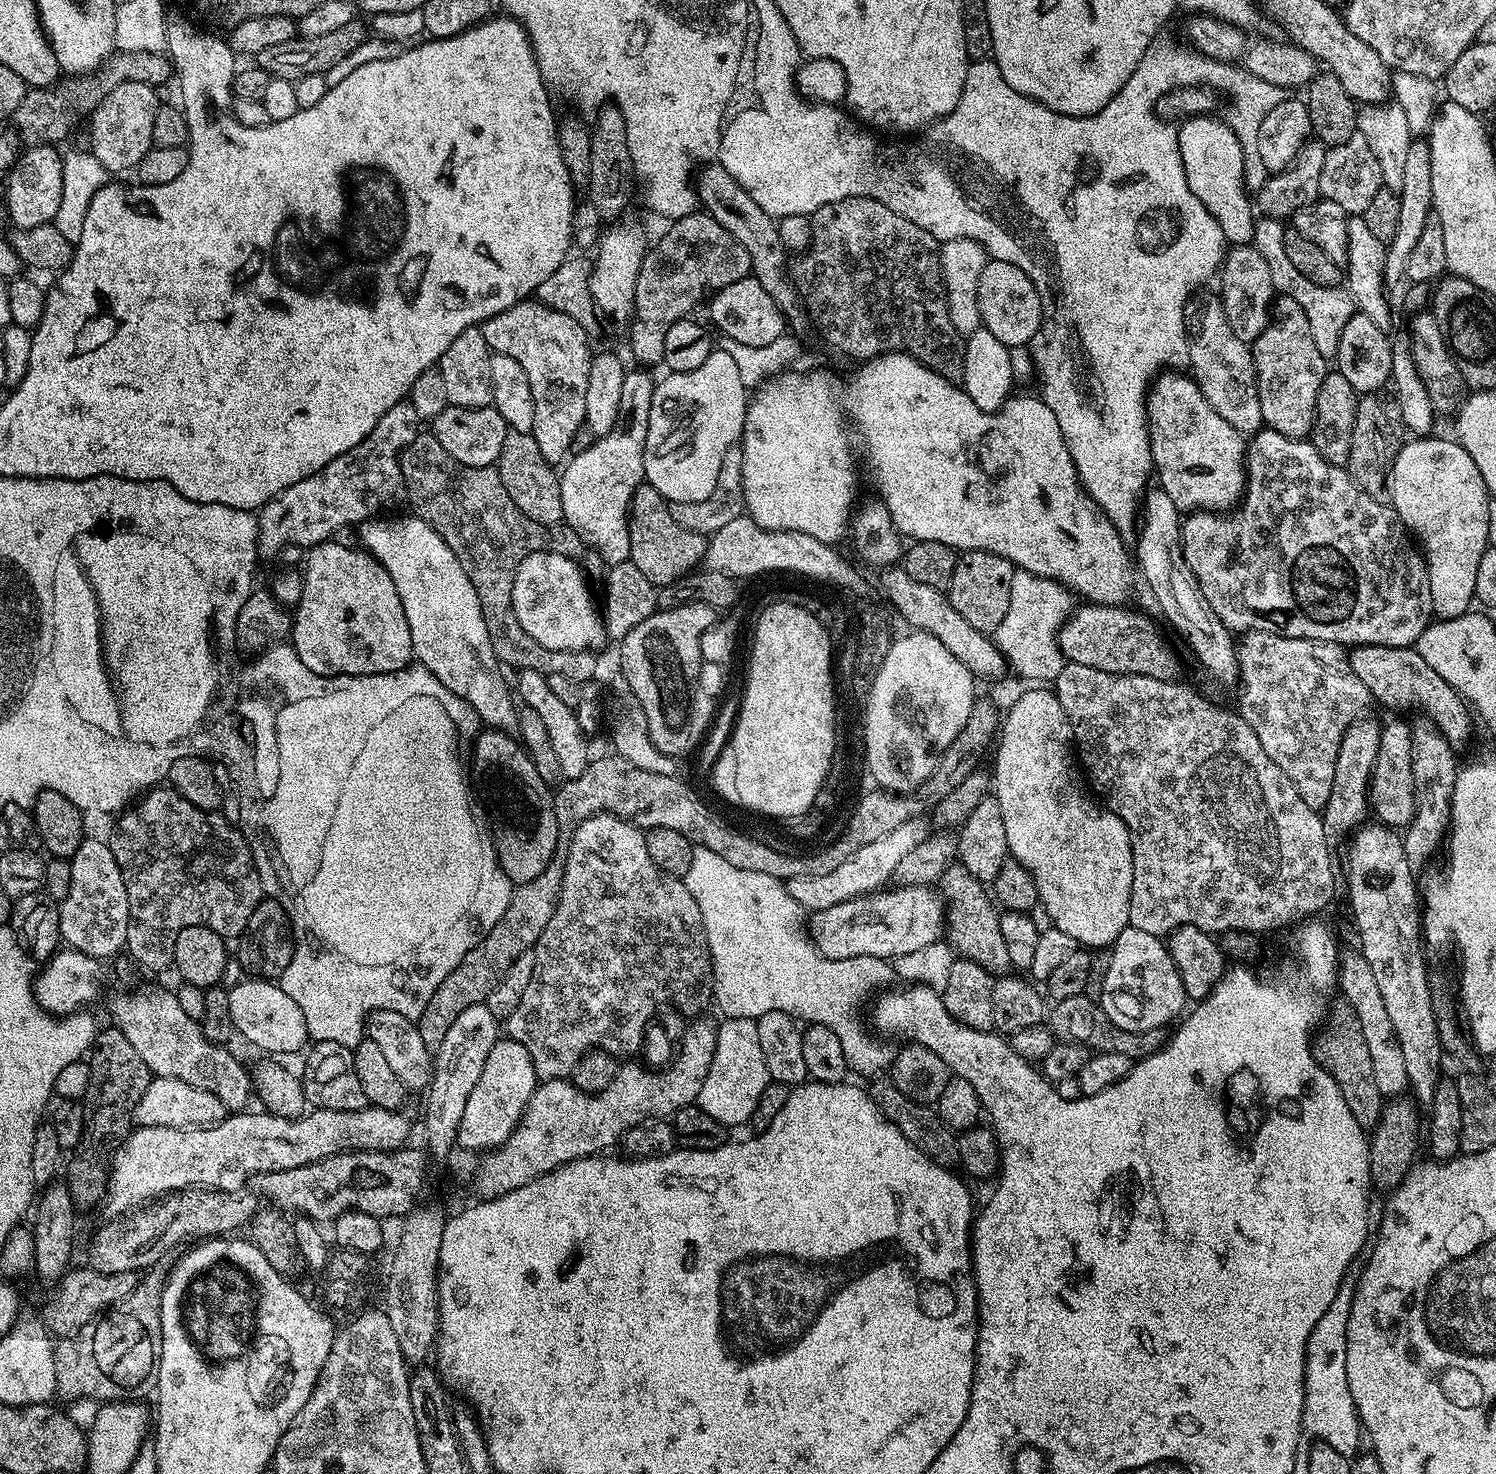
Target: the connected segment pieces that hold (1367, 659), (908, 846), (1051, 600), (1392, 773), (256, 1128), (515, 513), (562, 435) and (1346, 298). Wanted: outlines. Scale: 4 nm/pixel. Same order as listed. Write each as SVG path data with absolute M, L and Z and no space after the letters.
M1357 644L1355 647L1351 649L1347 653L1348 665L1350 666L1350 670L1354 670L1354 674L1358 674L1358 679L1362 681L1362 686L1366 686L1366 690L1368 691L1369 697L1373 701L1376 700L1380 704L1385 704L1388 708L1400 708L1403 706L1407 700L1413 700L1414 703L1420 707L1419 711L1423 713L1423 715L1427 716L1428 719L1434 722L1434 726L1438 726L1438 730L1442 733L1442 735L1446 738L1446 742L1450 744L1450 746L1454 749L1460 750L1463 749L1462 746L1467 742L1468 739L1472 736L1472 720L1474 724L1474 716L1470 711L1469 705L1466 703L1463 696L1460 696L1453 688L1450 686L1450 682L1446 682L1446 678L1442 678L1438 675L1429 664L1422 658L1422 654L1418 654L1415 650L1415 647L1411 648L1395 648L1394 646L1374 646L1373 644Z
M923 815L911 816L902 826L894 826L890 834L882 834L882 838L874 838L874 842L866 842L866 846L858 846L846 862L840 863L829 872L813 871L810 876L799 876L786 881L788 893L795 898L801 909L809 913L830 910L830 906L838 906L842 902L852 900L856 896L866 896L870 892L881 891L889 883L888 879L896 876L896 870L902 858L910 854L930 835L930 824Z
M1019 570L1010 582L1010 607L1002 626L994 633L996 645L1004 655L1007 667L1020 676L1032 680L1028 682L1054 682L1066 663L1060 652L1060 627L1073 611L1073 593L1055 578L1031 576Z
M1384 720L1380 725L1378 758L1372 767L1372 781L1368 783L1368 803L1375 819L1390 828L1403 830L1412 821L1416 809L1412 781L1412 738L1410 724L1404 720Z
M371 1106L357 1112L339 1112L318 1108L300 1116L288 1119L269 1115L264 1110L240 1110L225 1115L223 1120L208 1127L184 1129L137 1127L113 1151L108 1170L107 1188L102 1201L105 1217L119 1218L138 1208L151 1204L173 1192L186 1188L211 1188L213 1192L239 1192L249 1183L251 1177L263 1172L294 1170L318 1162L322 1158L339 1156L345 1150L362 1152L394 1152L409 1143L408 1131L412 1124L403 1111L391 1112L385 1108Z
M421 431L419 436L414 438L414 442L410 442L410 446L406 446L406 450L400 455L400 469L404 475L404 486L406 489L406 500L410 505L411 511L428 523L434 531L436 531L446 545L454 552L458 562L462 564L462 570L466 570L466 578L470 578L470 582L474 586L474 590L478 594L478 602L482 606L482 618L486 618L486 634L490 634L490 646L494 646L494 654L501 665L508 664L513 670L525 668L526 670L538 670L545 674L566 674L566 678L570 678L575 684L581 686L586 685L593 679L596 672L596 660L591 651L587 652L559 652L558 650L546 650L546 646L542 646L538 642L534 642L534 638L530 638L530 634L526 634L526 630L522 630L522 626L518 622L518 618L514 614L514 606L512 605L512 583L514 582L514 574L518 570L518 566L522 562L522 558L526 558L531 552L540 552L540 544L548 544L548 536L540 536L540 532L536 532L536 523L530 518L524 516L522 510L518 510L518 506L514 506L514 498L510 498L510 494L506 490L506 486L500 477L499 467L491 468L475 468L474 466L466 466L462 462L458 462L446 450L442 450L442 442L438 442L438 438L432 435L431 431Z
M535 298L510 306L510 310L502 310L502 314L494 314L479 325L479 329L482 338L486 338L489 352L506 354L506 358L514 358L514 362L518 362L518 366L526 370L526 378L530 381L530 394L534 394L532 437L534 442L538 442L538 450L542 450L542 458L546 458L548 464L563 465L569 459L574 434L579 427L585 425L586 386L590 386L590 366L594 355L594 348L588 345L589 329L574 322L570 314L547 308Z
M1261 215L1253 226L1251 245L1258 250L1258 254L1262 254L1262 258L1266 258L1266 266L1270 266L1270 278L1277 293L1294 298L1294 302L1298 302L1298 306L1306 310L1306 322L1310 322L1310 335L1314 337L1314 346L1318 346L1318 354L1322 354L1326 361L1335 361L1338 338L1342 338L1342 326L1346 326L1353 312L1357 311L1356 303L1352 301L1347 287L1318 286L1318 282L1310 282L1310 278L1298 274L1294 262L1286 258L1285 231L1286 224L1283 219Z

